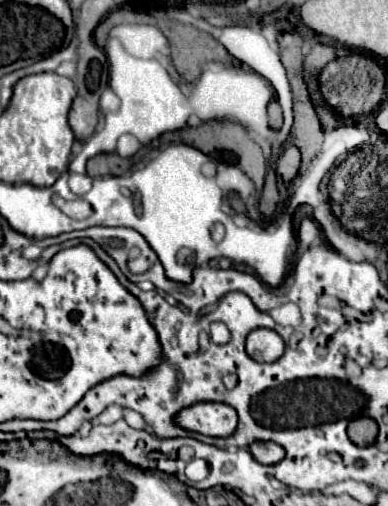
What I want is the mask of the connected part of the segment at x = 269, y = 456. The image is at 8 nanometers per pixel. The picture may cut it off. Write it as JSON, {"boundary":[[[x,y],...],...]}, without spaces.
{"boundary":[[[257,441],[257,443],[251,443],[249,445],[249,453],[253,455],[253,459],[257,459],[259,463],[263,465],[273,465],[273,463],[279,463],[285,455],[283,447],[273,443],[273,441]]]}

